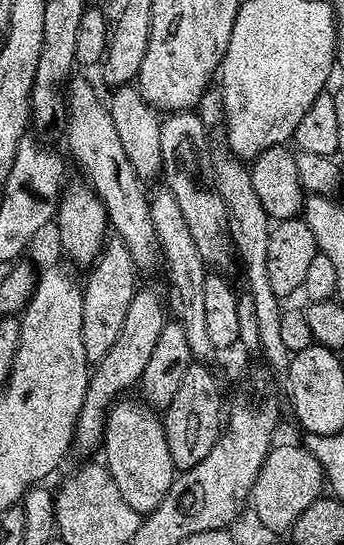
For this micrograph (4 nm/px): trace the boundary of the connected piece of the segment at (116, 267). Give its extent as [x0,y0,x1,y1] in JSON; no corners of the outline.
[81,236,137,364]

